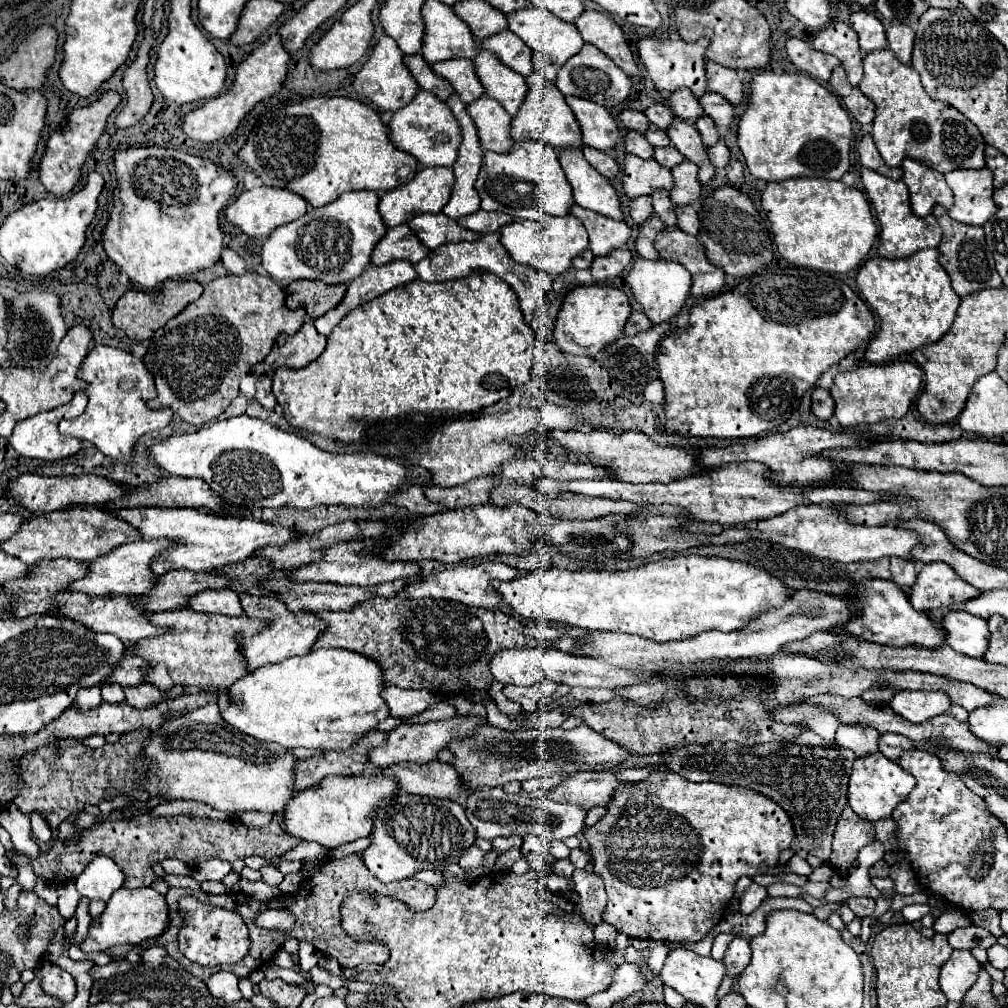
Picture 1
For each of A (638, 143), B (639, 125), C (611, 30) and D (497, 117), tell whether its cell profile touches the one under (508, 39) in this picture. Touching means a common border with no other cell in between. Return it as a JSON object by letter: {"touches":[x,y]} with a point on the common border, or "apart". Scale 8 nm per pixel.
{"A":"apart","B":"apart","C":"apart","D":"apart"}

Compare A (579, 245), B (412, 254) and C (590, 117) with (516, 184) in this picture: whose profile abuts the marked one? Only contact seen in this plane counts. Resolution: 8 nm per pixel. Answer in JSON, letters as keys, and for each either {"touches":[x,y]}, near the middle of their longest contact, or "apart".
{"A":{"touches":[556,215]},"B":"apart","C":"apart"}

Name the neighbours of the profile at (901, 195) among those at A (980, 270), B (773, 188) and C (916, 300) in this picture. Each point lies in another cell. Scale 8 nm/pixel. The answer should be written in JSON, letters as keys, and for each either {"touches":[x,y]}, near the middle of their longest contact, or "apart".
{"A":{"touches":[940,227]},"B":{"touches":[874,216]},"C":{"touches":[907,255]}}

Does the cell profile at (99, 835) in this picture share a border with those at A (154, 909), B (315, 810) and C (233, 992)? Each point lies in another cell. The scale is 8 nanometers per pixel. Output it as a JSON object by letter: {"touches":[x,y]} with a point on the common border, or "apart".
{"A":{"touches":[135,888]},"B":{"touches":[285,831]},"C":"apart"}

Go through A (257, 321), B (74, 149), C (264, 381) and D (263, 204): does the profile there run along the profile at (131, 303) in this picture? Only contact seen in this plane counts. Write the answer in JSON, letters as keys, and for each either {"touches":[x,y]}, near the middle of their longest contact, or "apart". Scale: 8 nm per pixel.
{"A":{"touches":[177,315]},"B":"apart","C":"apart","D":"apart"}

